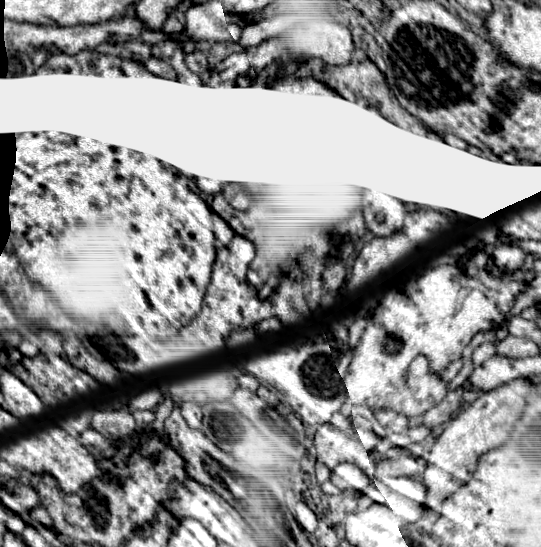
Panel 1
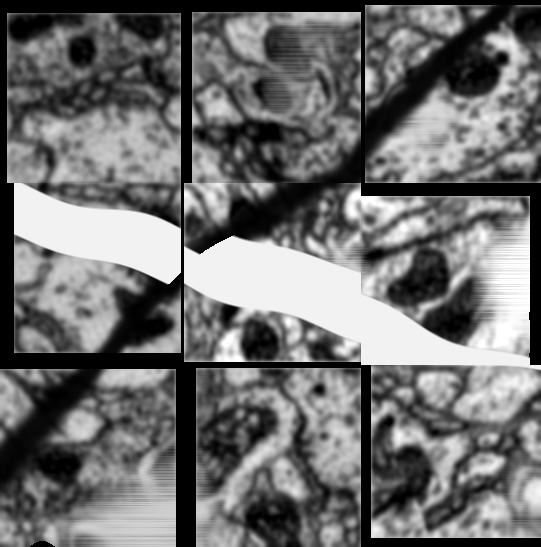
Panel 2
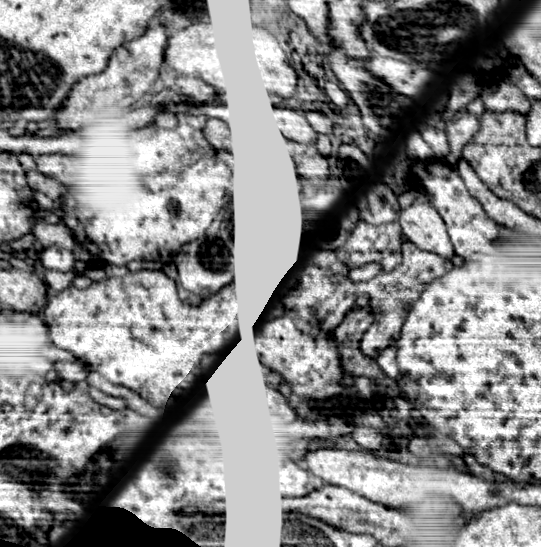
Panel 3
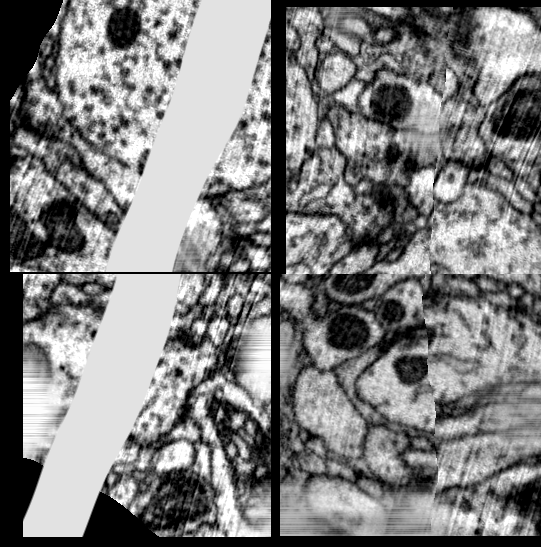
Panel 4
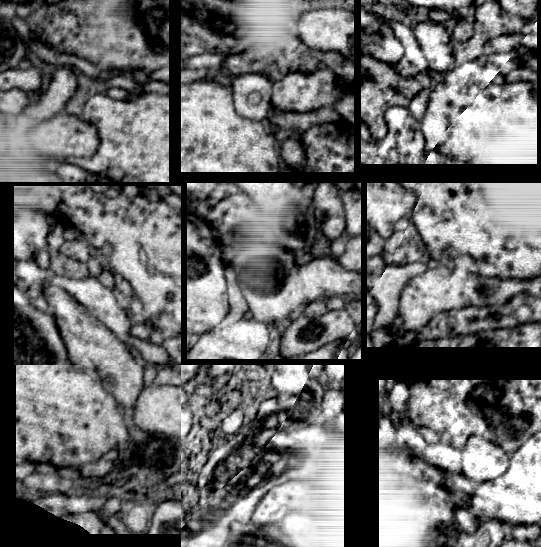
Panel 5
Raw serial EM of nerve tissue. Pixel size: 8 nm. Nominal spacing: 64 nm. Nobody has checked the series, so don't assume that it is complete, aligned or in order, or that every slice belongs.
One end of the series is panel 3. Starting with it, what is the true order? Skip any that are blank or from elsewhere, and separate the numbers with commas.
3, 1, 5, 4, 2

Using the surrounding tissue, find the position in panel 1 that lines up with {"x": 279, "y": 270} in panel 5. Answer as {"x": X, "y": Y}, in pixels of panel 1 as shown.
{"x": 314, "y": 369}

